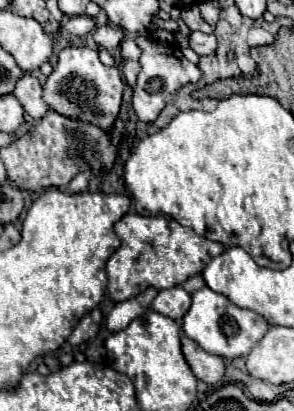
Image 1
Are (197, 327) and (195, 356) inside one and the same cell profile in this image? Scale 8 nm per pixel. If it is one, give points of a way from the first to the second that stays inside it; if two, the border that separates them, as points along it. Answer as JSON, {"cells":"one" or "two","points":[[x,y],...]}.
{"cells":"two","points":[[182,332],[190,340],[194,340],[200,348],[206,350],[206,352],[216,354],[216,356],[221,356],[226,360]]}

